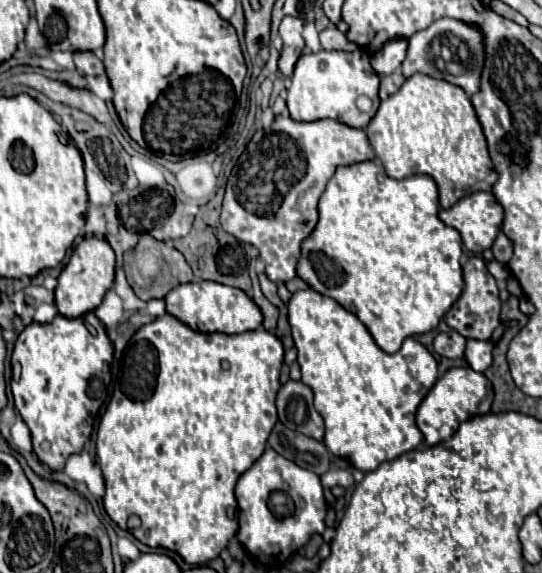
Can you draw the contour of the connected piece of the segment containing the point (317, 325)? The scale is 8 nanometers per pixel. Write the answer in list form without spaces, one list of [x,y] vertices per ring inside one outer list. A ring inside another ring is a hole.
[[[312,288],[292,294],[288,302],[288,322],[298,350],[302,382],[314,392],[314,406],[326,424],[324,444],[334,456],[348,458],[354,468],[370,472],[384,460],[394,460],[396,456],[422,444],[424,436],[414,422],[414,414],[438,378],[438,364],[420,342],[406,338],[396,354],[386,354],[378,348],[366,326],[352,312],[342,308],[330,296],[324,296]]]

